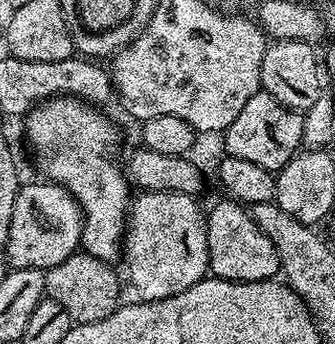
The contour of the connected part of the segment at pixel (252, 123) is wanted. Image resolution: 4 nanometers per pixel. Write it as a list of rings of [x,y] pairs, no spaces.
[[[264,90],[257,91],[250,101],[230,121],[227,131],[223,132],[224,151],[234,157],[243,157],[254,165],[262,165],[262,169],[278,172],[286,166],[304,143],[304,116],[301,112],[292,111],[282,101],[270,97]]]

